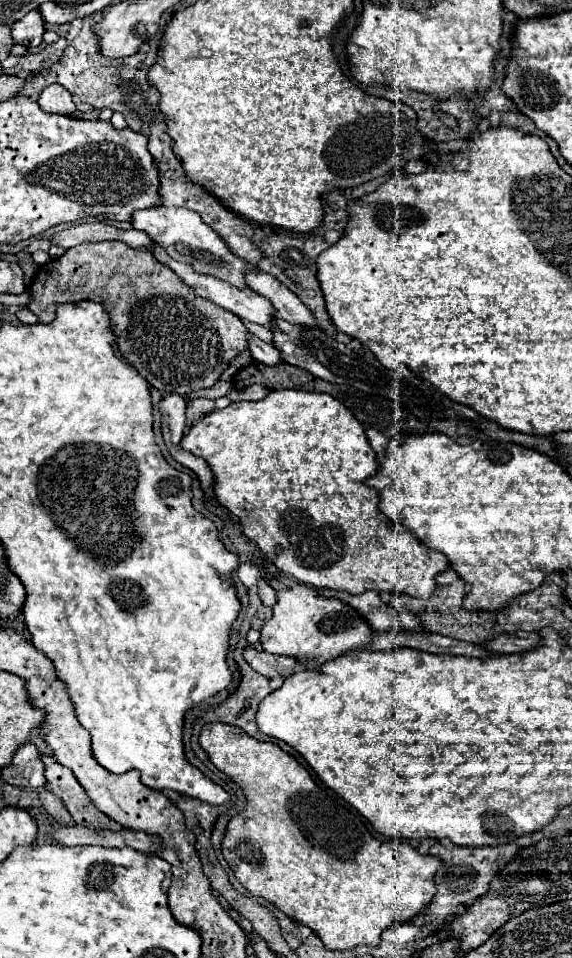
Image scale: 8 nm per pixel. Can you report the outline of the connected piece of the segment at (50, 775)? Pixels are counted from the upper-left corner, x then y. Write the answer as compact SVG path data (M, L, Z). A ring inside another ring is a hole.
M41 755L41 761L45 765L47 791L57 795L65 803L67 811L71 813L71 817L77 825L83 825L89 829L103 827L109 831L121 829L119 823L109 819L105 813L101 813L93 805L93 801L87 797L87 793L81 789L81 785L77 785L77 779L73 777L73 773L69 773L69 769L59 765L51 755Z

